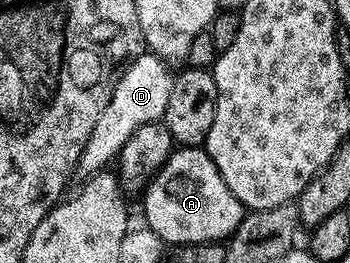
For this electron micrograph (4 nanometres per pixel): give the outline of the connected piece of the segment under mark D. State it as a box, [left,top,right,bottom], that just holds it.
[77,53,174,177]

